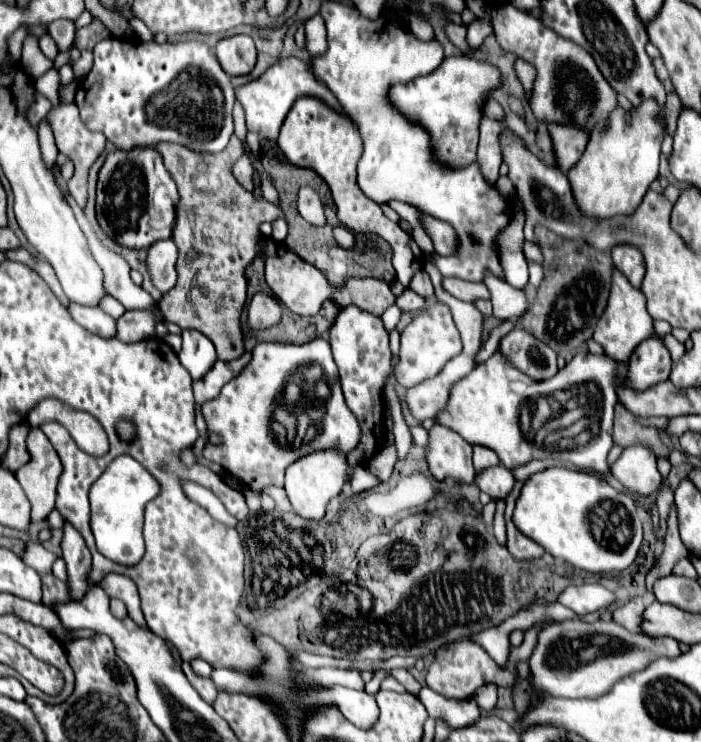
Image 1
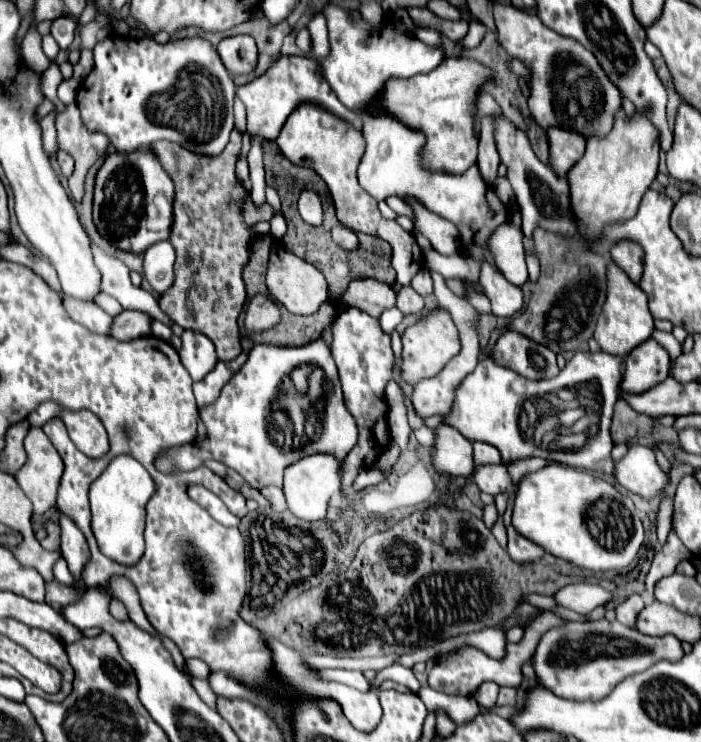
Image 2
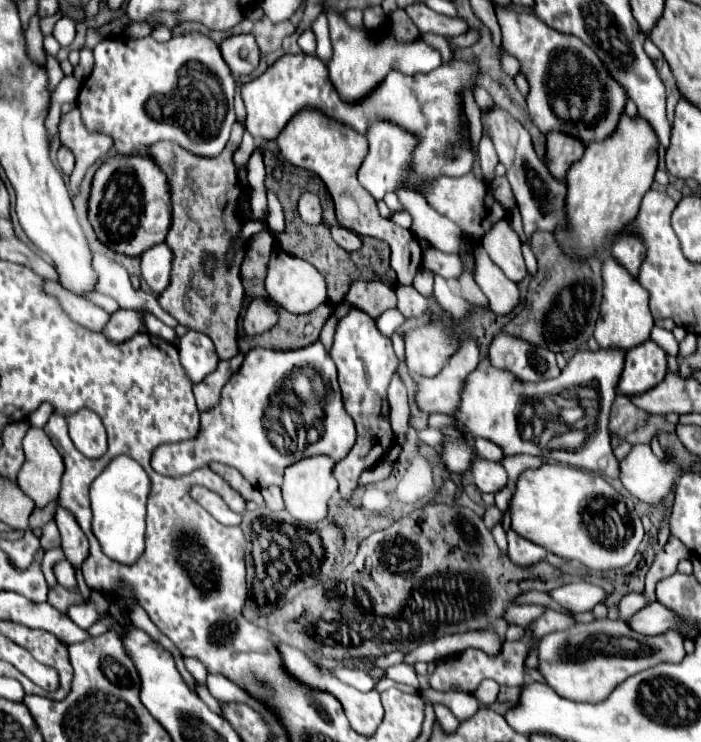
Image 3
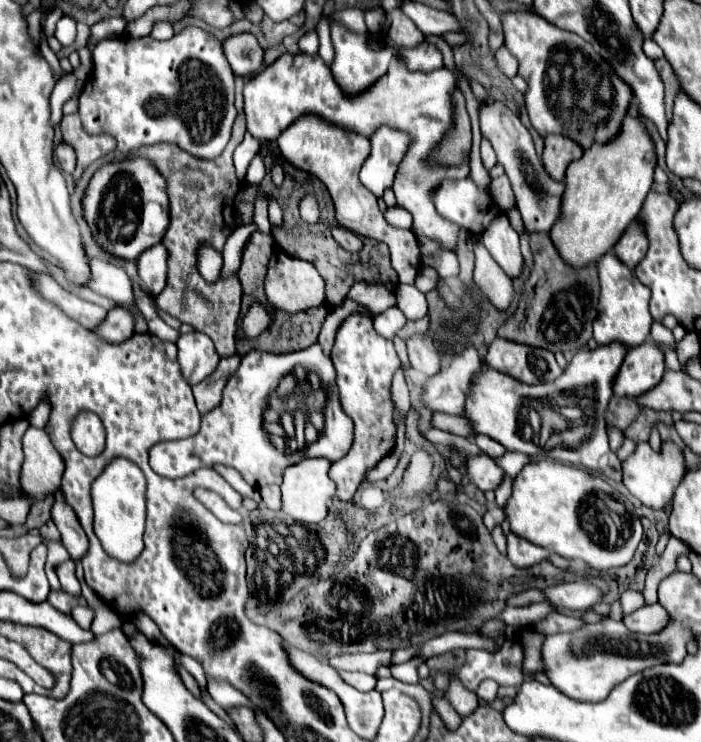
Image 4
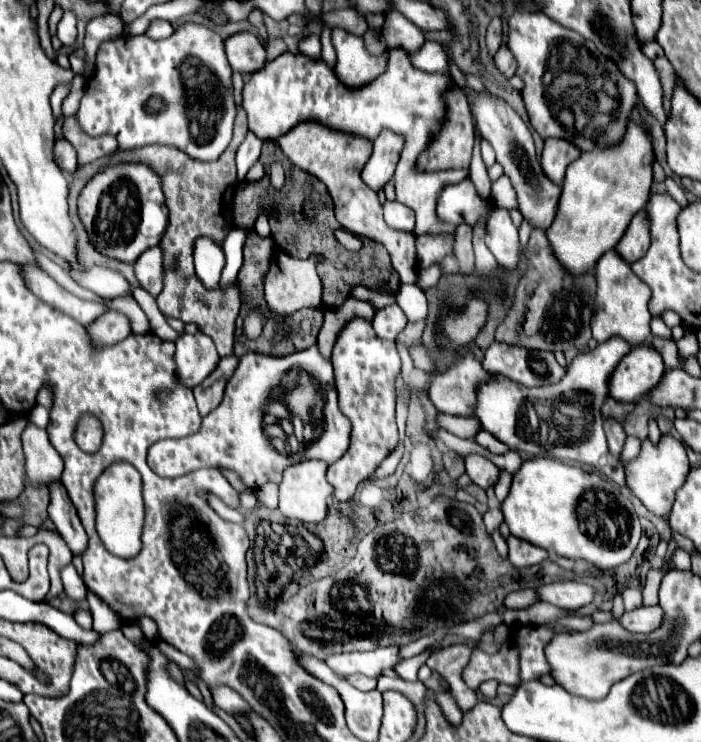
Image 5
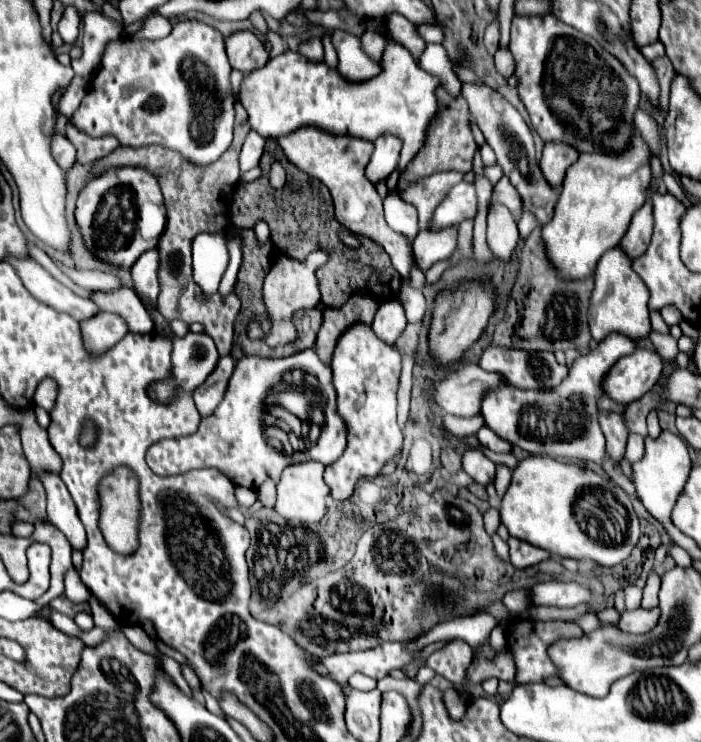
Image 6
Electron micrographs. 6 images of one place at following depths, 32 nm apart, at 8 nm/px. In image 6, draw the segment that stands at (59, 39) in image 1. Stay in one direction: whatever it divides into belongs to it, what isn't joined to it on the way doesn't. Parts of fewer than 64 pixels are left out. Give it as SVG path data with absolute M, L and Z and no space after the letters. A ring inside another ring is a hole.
M66 6L62 20L58 24L58 32L66 44L74 44L80 30L80 12L74 6Z

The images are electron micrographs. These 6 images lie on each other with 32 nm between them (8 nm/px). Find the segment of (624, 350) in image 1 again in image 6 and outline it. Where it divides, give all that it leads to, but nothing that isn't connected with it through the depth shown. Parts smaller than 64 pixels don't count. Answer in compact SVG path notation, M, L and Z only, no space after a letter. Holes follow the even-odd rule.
M622 246L608 250L596 266L592 304L588 308L588 326L596 342L600 342L610 332L620 332L634 340L644 338L650 332L648 288L644 280L640 280L640 276L634 272L632 258L622 250Z

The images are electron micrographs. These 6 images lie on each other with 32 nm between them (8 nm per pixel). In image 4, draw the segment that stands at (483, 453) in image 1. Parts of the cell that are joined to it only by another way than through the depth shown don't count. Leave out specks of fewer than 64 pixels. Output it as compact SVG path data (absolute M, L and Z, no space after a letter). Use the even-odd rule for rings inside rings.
M478 434L476 438L476 444L488 454L488 456L492 456L492 458L496 458L496 456L502 456L504 452L506 452L506 448L502 446L502 444L498 444L496 440L492 440L490 436L484 436L484 434Z

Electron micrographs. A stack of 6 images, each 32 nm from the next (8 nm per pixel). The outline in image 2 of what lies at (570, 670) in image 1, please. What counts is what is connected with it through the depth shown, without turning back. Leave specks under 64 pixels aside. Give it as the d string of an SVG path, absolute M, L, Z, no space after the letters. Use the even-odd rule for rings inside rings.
M618 620L568 622L564 628L554 628L540 638L534 652L534 670L540 684L560 698L568 700L602 700L620 680L636 672L644 672L660 660L682 660L682 642L676 636L644 636L630 632Z

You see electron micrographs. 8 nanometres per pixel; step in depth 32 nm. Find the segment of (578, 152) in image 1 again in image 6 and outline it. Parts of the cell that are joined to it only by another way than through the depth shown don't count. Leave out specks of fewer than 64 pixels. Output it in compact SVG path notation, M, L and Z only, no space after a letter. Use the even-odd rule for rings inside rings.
M546 144L540 160L540 170L548 178L550 186L558 188L566 176L568 166L578 160L578 152L566 144Z

